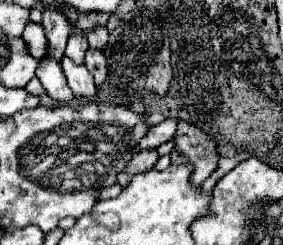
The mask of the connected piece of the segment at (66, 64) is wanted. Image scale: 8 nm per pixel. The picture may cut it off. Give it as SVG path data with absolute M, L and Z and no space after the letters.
M63 56L61 66L63 66L63 72L67 76L69 88L73 90L75 96L87 96L89 98L89 96L93 96L97 92L95 82L93 82L93 76L85 68L85 64L75 64L71 58Z

